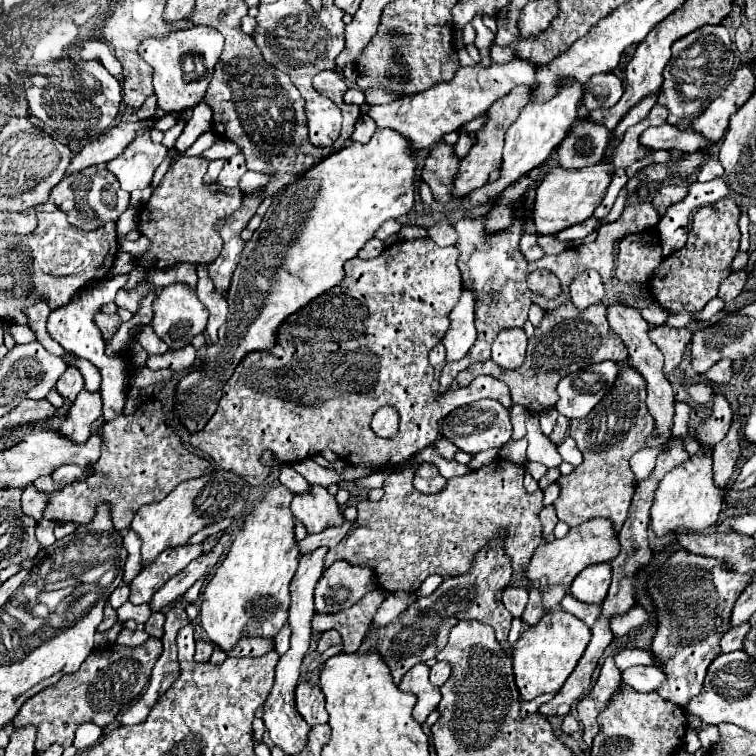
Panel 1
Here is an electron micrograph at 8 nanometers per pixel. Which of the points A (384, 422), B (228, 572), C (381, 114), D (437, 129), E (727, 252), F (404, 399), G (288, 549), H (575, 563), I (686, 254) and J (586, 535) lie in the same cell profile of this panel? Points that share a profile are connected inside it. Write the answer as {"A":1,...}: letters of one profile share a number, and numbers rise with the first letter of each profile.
{"A":1,"B":2,"C":3,"D":3,"E":4,"F":5,"G":2,"H":6,"I":4,"J":6}

